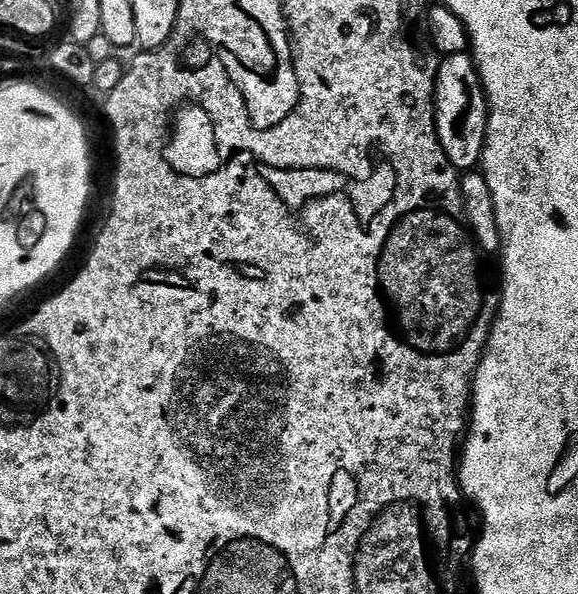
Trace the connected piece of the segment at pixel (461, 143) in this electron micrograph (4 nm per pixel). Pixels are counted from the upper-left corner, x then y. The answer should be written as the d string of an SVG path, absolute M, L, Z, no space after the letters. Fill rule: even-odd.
M470 53L446 55L435 73L435 123L445 156L460 172L474 171L483 161L489 104L483 80Z

